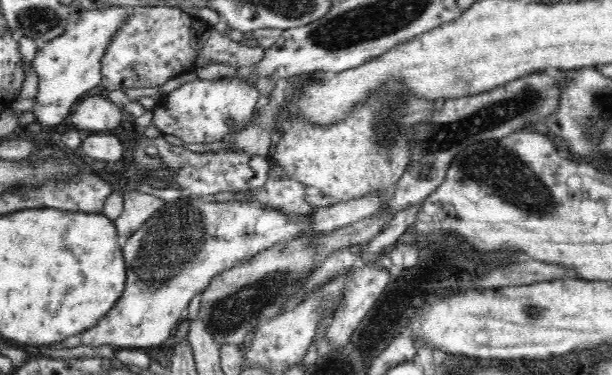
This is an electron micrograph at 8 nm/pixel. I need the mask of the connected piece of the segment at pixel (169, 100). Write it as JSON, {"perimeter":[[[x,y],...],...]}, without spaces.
{"perimeter":[[[237,75],[213,81],[196,78],[164,95],[153,109],[153,123],[164,135],[179,137],[188,144],[212,145],[226,140],[230,133],[239,133],[250,125],[257,112],[254,105],[261,95],[252,82],[252,78]]]}

